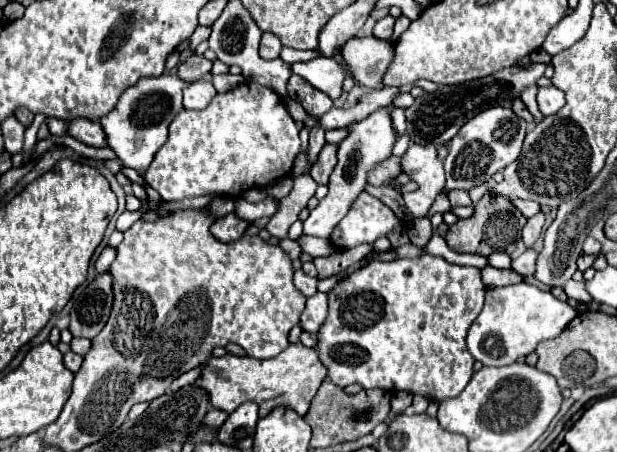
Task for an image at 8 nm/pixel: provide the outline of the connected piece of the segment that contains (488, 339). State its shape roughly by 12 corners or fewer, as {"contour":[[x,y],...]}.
{"contour":[[521,282],[487,288],[467,332],[483,366],[557,338],[577,310]]}

